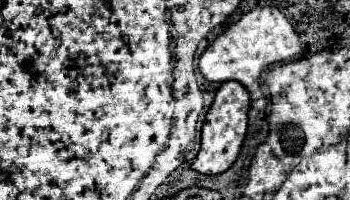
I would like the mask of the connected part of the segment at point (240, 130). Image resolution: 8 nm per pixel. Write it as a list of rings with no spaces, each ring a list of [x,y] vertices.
[[[228,81],[220,85],[210,111],[206,113],[206,121],[202,125],[200,151],[190,165],[194,171],[204,175],[218,175],[224,173],[236,161],[248,127],[248,109],[250,109],[250,95],[246,87],[242,87],[238,81]]]

